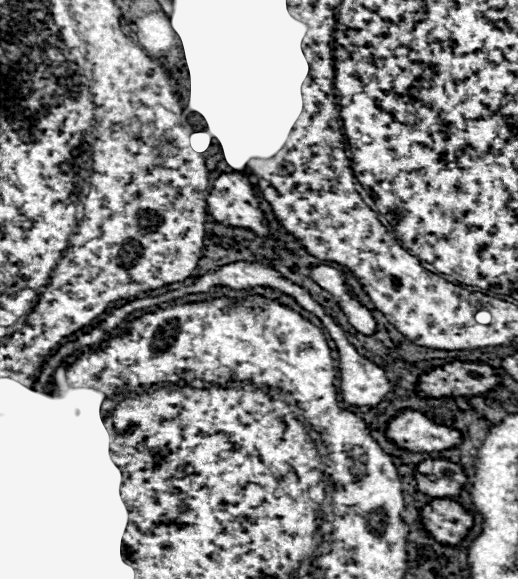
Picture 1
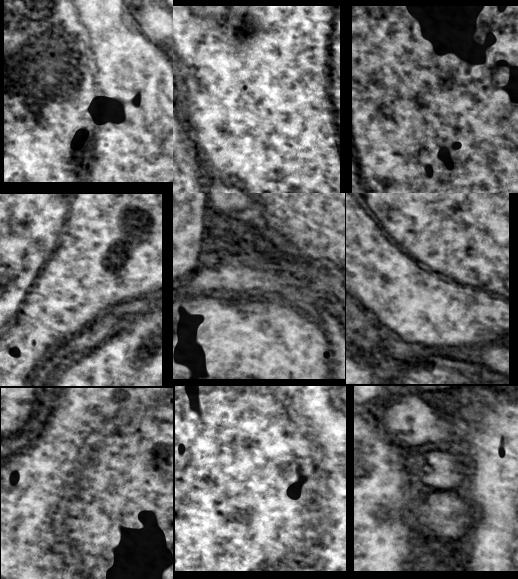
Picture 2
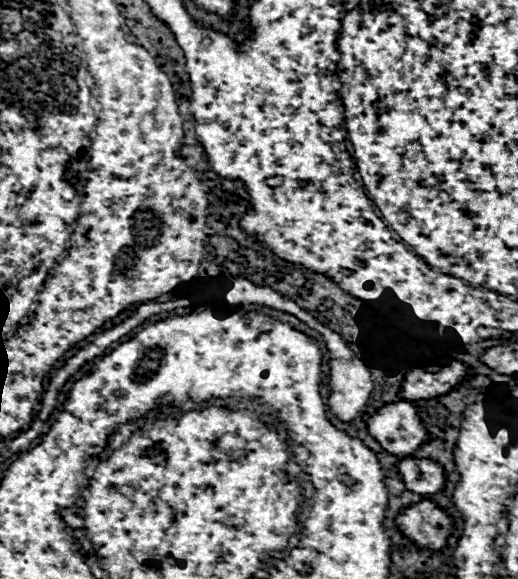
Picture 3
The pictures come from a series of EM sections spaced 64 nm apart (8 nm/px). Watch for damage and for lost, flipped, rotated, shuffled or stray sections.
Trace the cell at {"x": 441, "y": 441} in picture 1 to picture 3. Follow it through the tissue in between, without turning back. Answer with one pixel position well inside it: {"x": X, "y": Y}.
{"x": 397, "y": 427}

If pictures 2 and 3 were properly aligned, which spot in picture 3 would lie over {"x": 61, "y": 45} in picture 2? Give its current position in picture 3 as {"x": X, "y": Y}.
{"x": 58, "y": 56}

